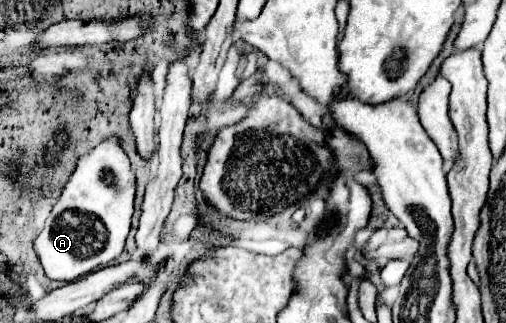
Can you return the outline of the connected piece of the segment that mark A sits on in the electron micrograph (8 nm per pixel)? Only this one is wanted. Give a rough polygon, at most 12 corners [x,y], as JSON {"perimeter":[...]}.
{"perimeter":[[105,138],[63,188],[35,252],[49,280],[115,260],[135,172]]}

